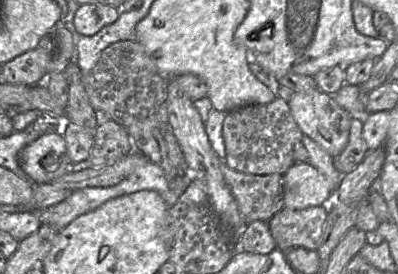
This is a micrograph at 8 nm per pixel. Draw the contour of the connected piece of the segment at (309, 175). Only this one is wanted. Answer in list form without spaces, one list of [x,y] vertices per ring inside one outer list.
[[[298,162],[284,173],[283,188],[284,207],[305,209],[324,204],[336,186],[309,162]]]

